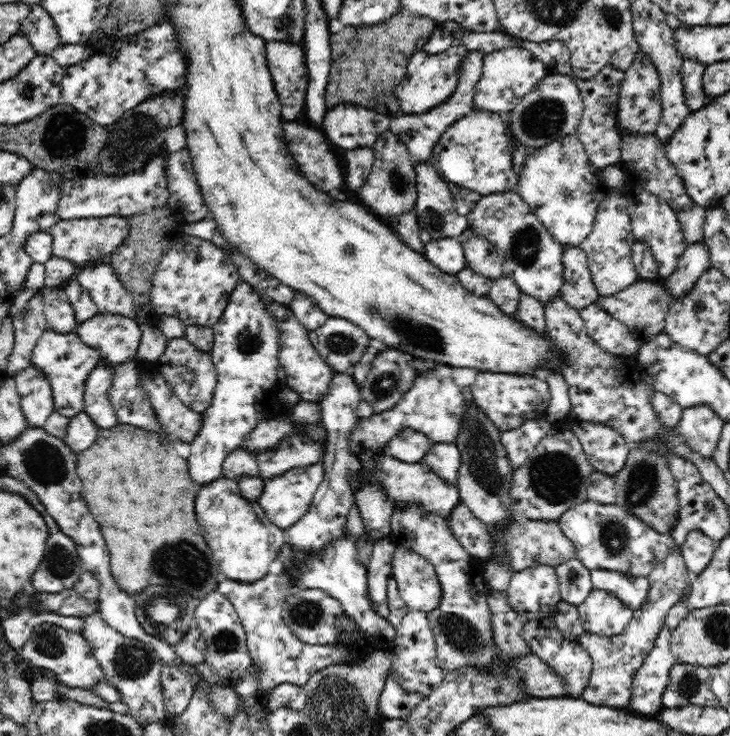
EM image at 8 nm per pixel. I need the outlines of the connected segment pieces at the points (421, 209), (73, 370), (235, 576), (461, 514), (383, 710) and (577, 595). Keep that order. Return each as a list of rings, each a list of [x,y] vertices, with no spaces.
[[[426,162],[415,164],[416,169],[416,204],[414,204],[414,214],[418,219],[420,230],[426,230],[432,239],[439,238],[459,238],[461,234],[468,230],[468,219],[464,216],[458,216],[450,182],[444,180],[442,175],[434,167]]]
[[[47,329],[47,331],[40,336],[38,342],[36,343],[31,361],[33,366],[39,368],[47,376],[47,379],[51,384],[54,410],[68,418],[81,413],[83,411],[83,394],[86,379],[92,372],[93,368],[103,365],[99,352],[82,342],[82,339],[80,339],[76,332],[60,334],[54,332],[53,330]]]
[[[218,478],[202,486],[196,498],[196,516],[202,534],[218,560],[222,577],[226,579],[252,583],[264,578],[287,542],[284,530],[262,514],[256,501],[244,498],[238,483],[232,479]]]
[[[461,503],[447,520],[451,534],[474,558],[488,560],[492,555],[490,533],[487,527]]]
[[[390,668],[380,700],[378,700],[379,714],[388,719],[405,719],[423,698],[421,694],[404,690],[395,681],[393,669]]]
[[[577,558],[556,567],[555,572],[558,575],[558,581],[560,581],[562,601],[579,605],[595,589],[592,584],[591,571],[583,566],[583,563]]]

